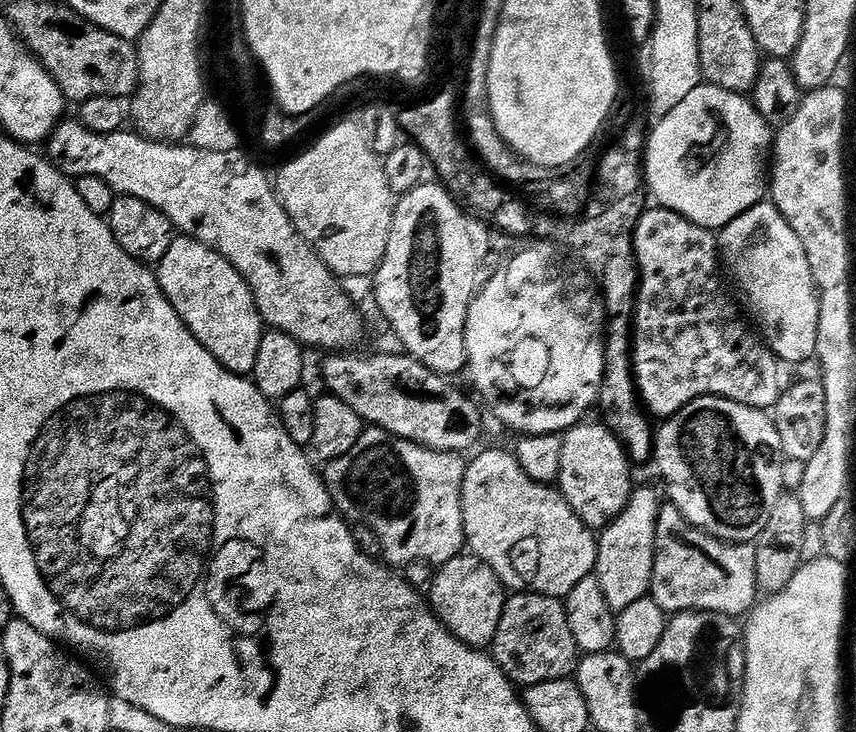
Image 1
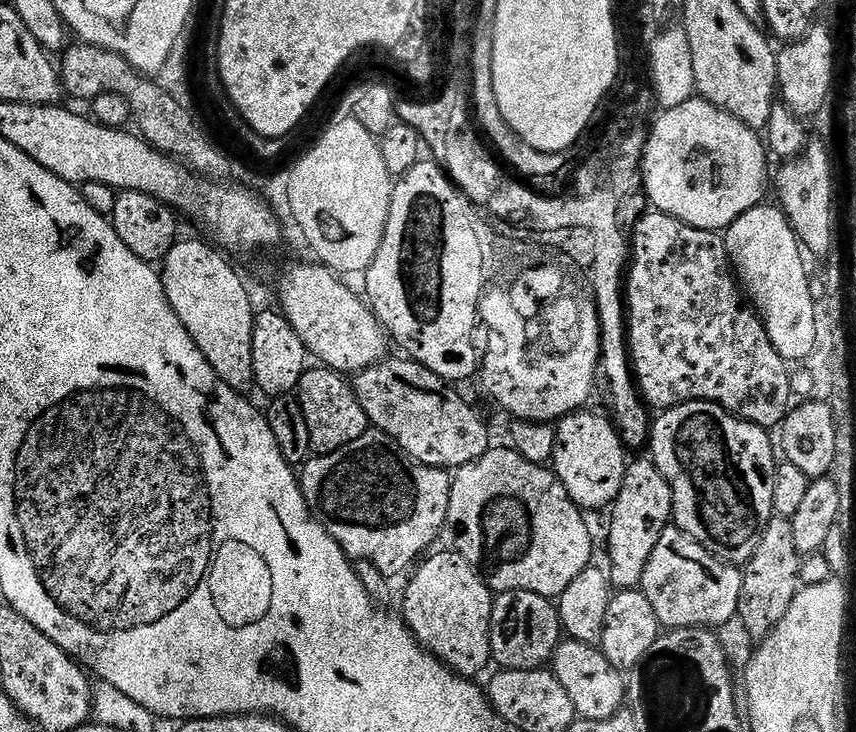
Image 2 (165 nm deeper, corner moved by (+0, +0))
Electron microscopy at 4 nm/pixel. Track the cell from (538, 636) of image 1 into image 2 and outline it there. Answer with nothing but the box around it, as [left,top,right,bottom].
[492,592,562,670]

